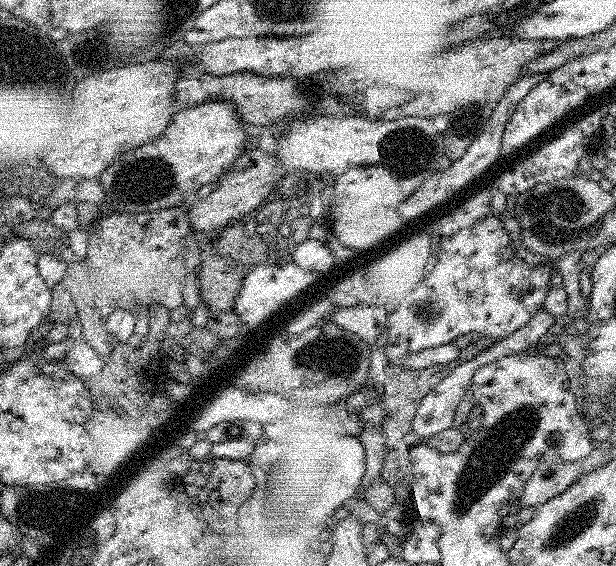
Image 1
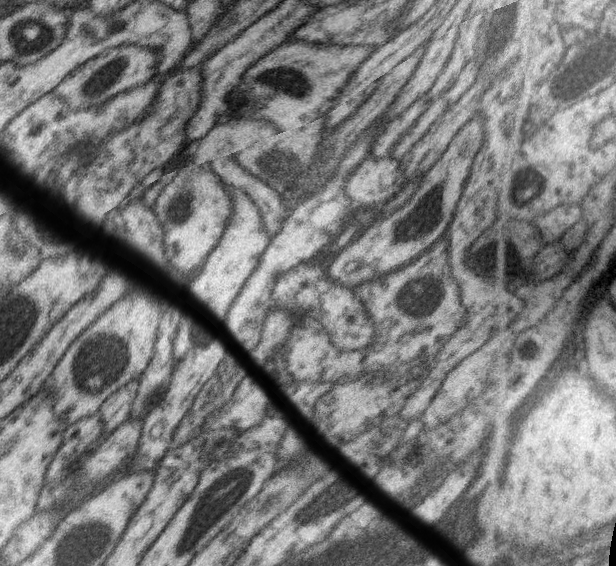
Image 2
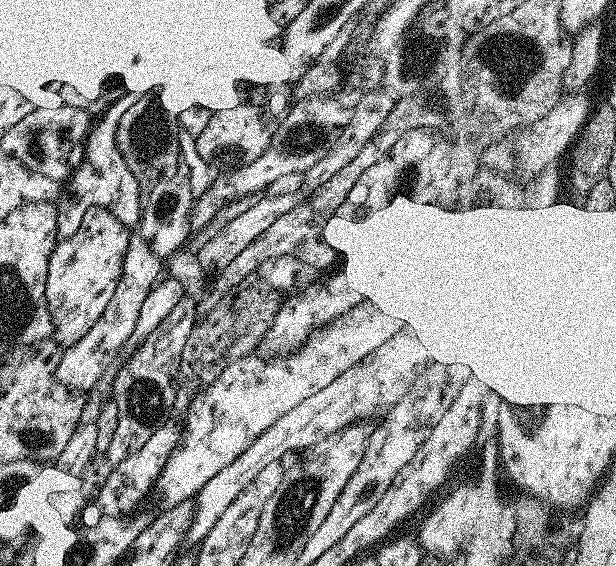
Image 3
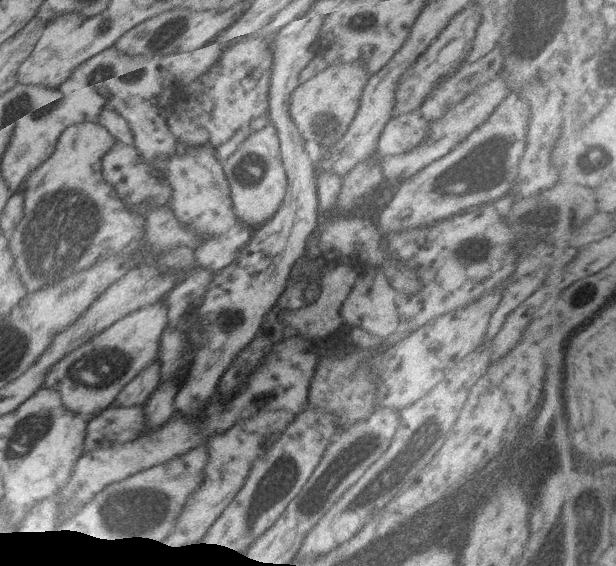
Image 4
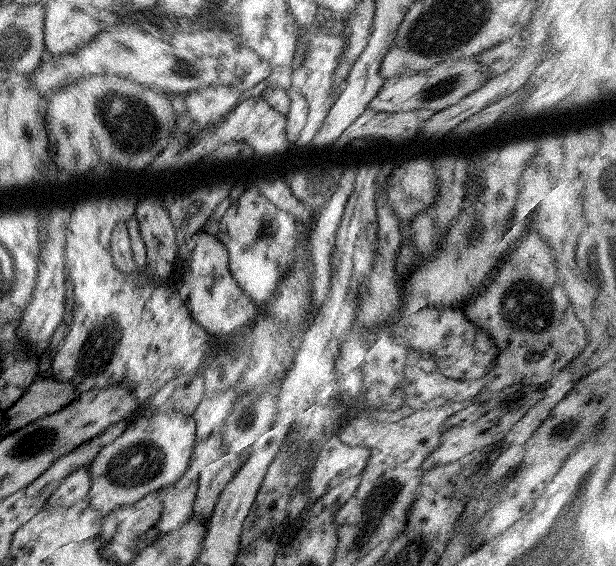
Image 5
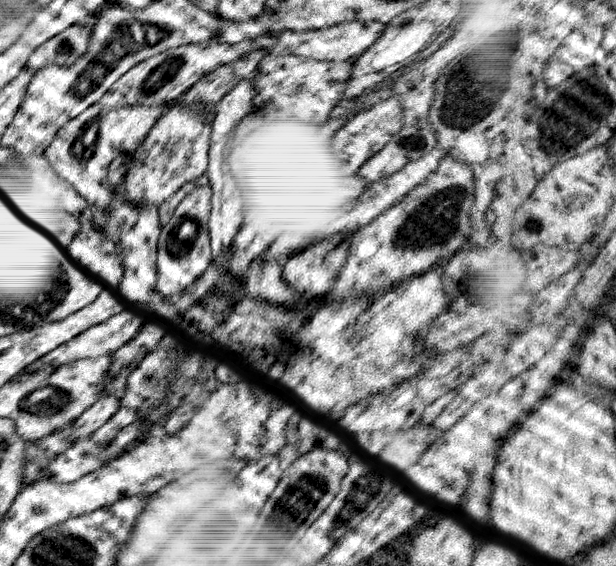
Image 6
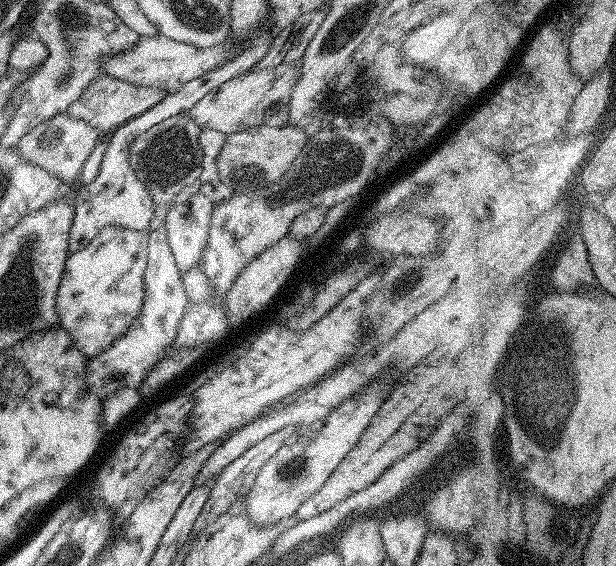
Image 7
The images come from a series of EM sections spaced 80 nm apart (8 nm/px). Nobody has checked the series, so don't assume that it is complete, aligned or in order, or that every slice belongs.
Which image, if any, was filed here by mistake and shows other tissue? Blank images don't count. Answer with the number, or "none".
1

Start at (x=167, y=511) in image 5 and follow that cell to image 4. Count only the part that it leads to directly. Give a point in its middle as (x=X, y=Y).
(x=135, y=393)

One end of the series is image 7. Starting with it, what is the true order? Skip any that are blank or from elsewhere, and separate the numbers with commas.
7, 3, 6, 4, 2, 5

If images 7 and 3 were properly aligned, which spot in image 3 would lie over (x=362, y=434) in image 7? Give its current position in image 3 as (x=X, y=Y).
(x=377, y=444)

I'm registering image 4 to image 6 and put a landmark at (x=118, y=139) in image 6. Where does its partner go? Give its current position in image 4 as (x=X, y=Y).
(x=167, y=70)

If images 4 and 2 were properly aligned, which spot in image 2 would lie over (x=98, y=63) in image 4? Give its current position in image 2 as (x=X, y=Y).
(x=37, y=106)

